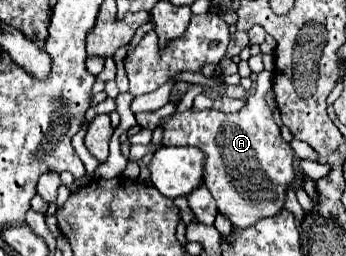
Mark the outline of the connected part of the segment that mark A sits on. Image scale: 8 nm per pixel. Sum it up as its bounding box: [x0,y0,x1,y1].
[161,70,295,228]

